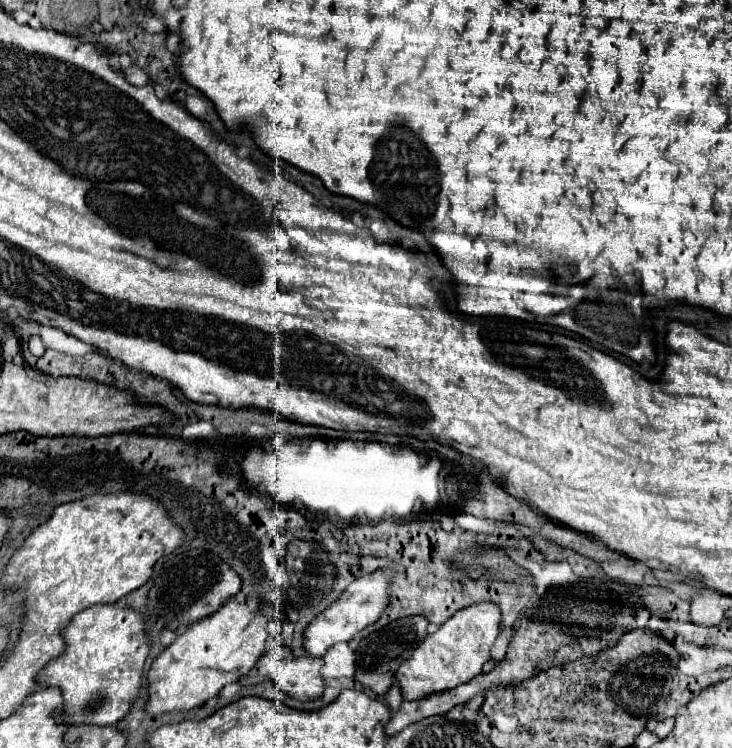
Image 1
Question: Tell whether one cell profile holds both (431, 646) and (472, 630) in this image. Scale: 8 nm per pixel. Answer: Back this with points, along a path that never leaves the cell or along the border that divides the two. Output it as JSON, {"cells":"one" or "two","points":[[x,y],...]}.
{"cells":"one","points":[[437,638],[454,646]]}

